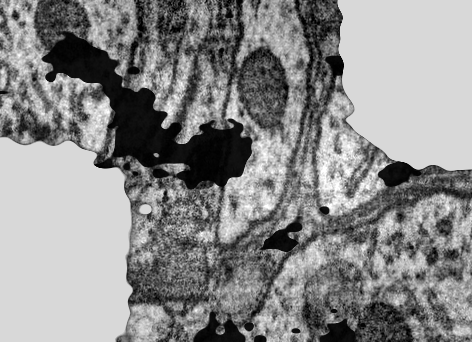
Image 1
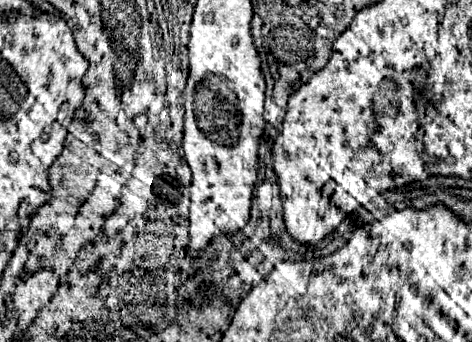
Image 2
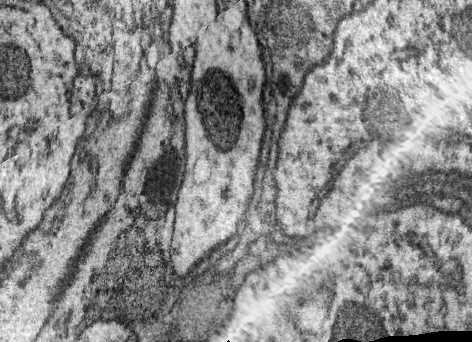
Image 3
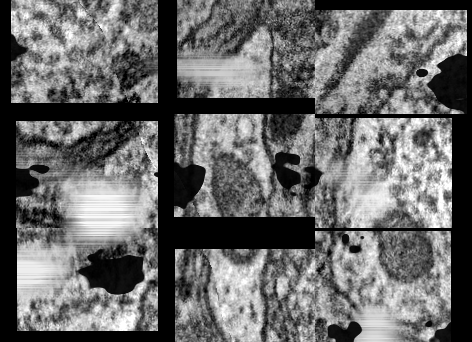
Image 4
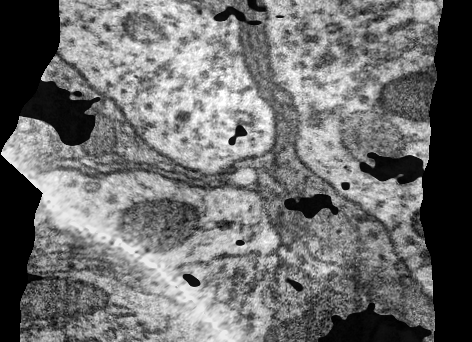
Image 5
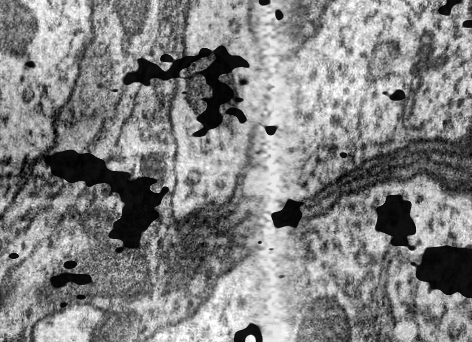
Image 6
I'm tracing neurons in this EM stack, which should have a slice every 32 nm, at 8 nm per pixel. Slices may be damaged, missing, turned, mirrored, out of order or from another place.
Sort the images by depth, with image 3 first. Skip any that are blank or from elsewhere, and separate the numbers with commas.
3, 4, 1, 2, 6, 5

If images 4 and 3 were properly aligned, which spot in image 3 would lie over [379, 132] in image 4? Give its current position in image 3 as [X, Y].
[44, 156]

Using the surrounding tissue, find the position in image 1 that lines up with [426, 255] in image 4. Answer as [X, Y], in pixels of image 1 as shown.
[43, 20]

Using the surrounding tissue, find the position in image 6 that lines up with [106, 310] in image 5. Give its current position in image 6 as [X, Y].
[121, 32]

